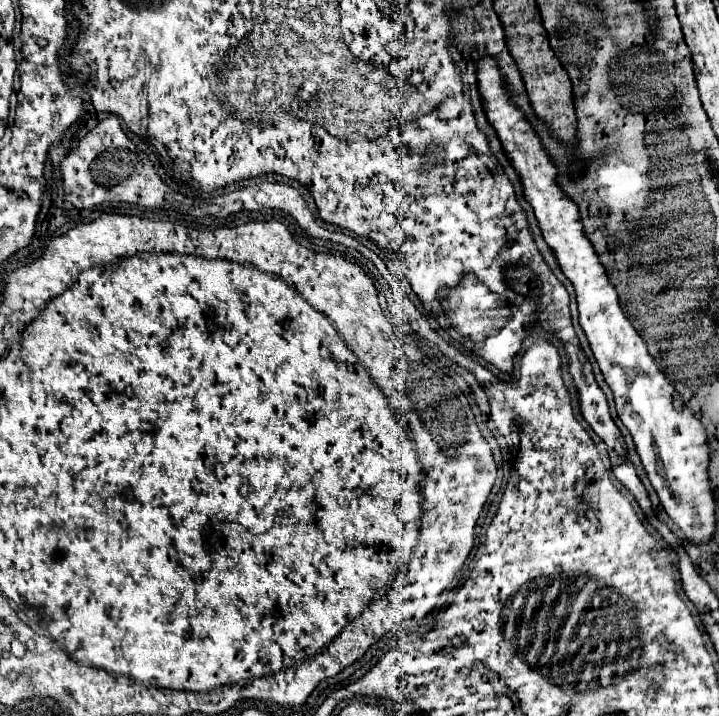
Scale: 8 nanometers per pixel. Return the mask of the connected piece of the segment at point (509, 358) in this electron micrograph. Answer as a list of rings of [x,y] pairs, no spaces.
[[[497,332],[491,338],[485,340],[483,348],[477,348],[477,354],[481,354],[485,360],[495,364],[503,372],[511,372],[513,368],[513,356],[521,350],[521,342],[527,336],[527,332]]]

